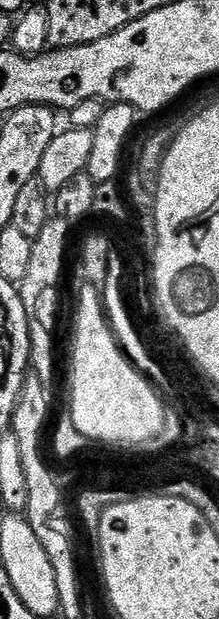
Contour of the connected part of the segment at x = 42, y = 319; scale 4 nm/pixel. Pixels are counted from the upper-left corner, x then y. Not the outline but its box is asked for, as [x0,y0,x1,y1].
[18,218,70,381]

